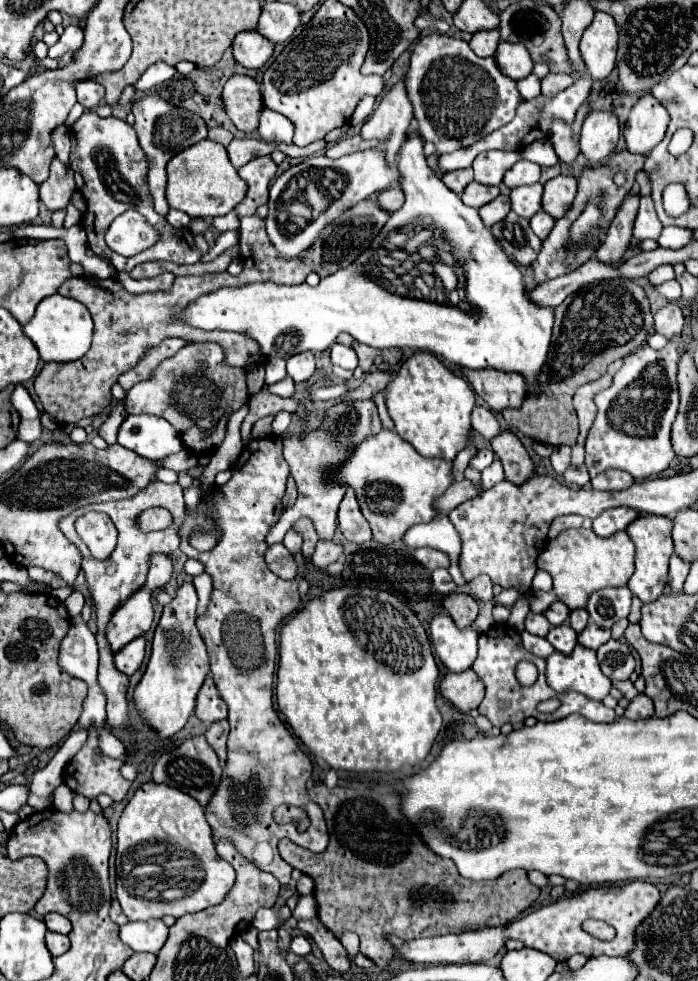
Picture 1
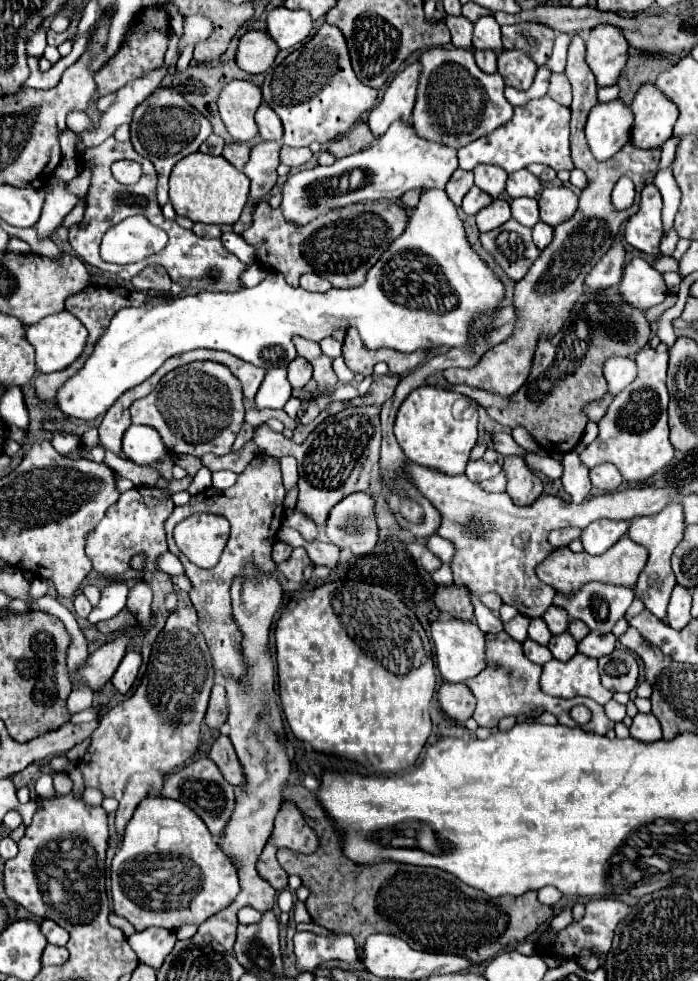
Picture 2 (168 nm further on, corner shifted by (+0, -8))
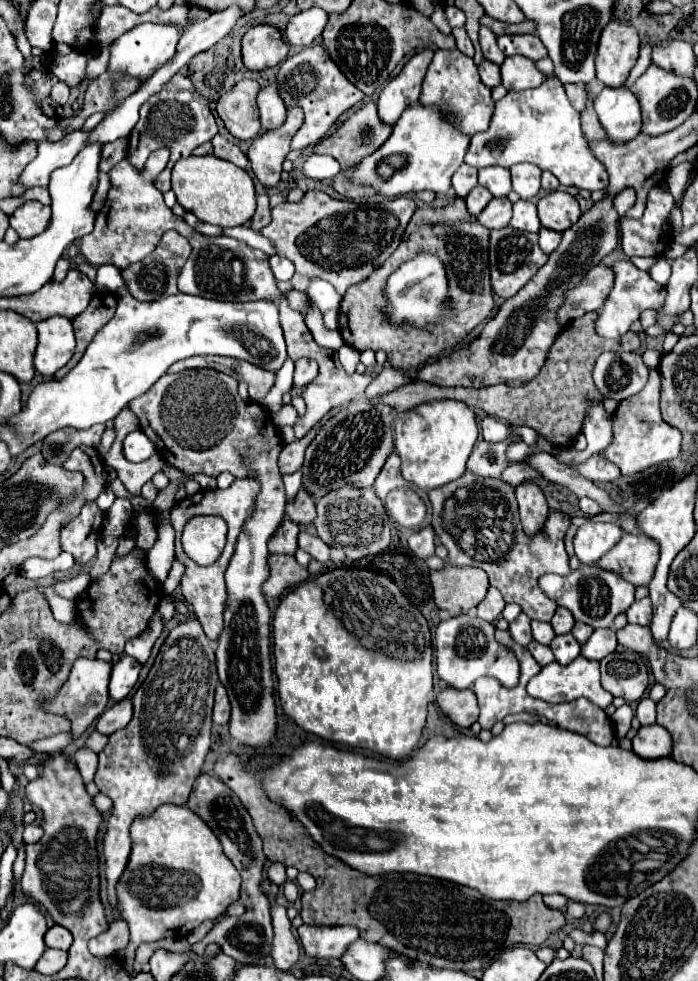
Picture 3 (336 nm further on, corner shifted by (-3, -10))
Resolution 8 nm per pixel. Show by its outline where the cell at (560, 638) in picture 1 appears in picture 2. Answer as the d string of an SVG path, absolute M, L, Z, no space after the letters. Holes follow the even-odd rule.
M569 632L565 634L557 634L549 640L547 648L551 650L551 654L561 660L561 662L567 662L569 658L573 658L577 654L577 642L569 636Z

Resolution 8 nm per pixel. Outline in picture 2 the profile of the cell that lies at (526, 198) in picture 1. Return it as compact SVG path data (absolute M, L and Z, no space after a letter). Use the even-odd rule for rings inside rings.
M515 198L511 200L511 216L527 226L533 228L539 222L539 210L537 210L537 200L533 198Z

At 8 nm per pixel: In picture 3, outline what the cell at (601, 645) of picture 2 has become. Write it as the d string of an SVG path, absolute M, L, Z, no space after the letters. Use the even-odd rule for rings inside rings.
M612 628L608 630L594 630L594 634L588 638L586 644L582 644L582 656L588 660L602 660L604 656L612 654L616 650L616 632Z

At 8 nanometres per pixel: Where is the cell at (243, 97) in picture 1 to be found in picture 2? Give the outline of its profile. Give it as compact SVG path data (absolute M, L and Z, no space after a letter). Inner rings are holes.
M231 80L219 94L217 106L227 132L237 142L247 142L257 136L253 114L261 104L261 88L249 80Z

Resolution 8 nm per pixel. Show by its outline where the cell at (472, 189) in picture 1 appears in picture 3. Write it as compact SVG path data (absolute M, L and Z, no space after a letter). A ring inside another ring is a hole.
M476 186L476 188L466 196L466 208L468 208L468 212L470 212L472 216L478 216L478 214L488 206L490 200L492 200L492 194L490 194L486 188Z

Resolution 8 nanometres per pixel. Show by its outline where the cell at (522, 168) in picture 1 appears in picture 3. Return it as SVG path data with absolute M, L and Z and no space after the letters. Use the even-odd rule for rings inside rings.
M518 164L510 168L512 190L522 198L530 200L540 192L540 174L542 170L534 164Z

